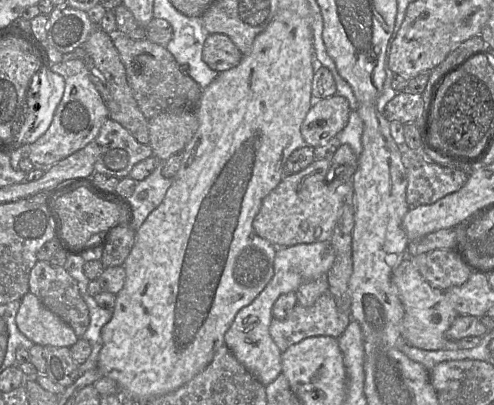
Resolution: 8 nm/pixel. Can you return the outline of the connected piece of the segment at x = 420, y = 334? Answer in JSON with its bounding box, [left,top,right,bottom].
[392,257,458,350]

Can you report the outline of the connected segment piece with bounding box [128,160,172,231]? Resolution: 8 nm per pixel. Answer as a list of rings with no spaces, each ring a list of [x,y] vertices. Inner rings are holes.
[[[159,161],[153,172],[141,181],[136,181],[132,195],[128,198],[133,207],[132,228],[137,231],[148,215],[163,201],[172,179],[162,175],[163,161]]]

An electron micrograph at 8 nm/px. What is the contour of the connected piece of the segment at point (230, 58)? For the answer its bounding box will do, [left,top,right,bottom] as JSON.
[203,34,243,73]

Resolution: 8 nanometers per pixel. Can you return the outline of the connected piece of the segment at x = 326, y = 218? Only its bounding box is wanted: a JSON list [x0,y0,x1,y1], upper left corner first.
[253,144,358,248]

